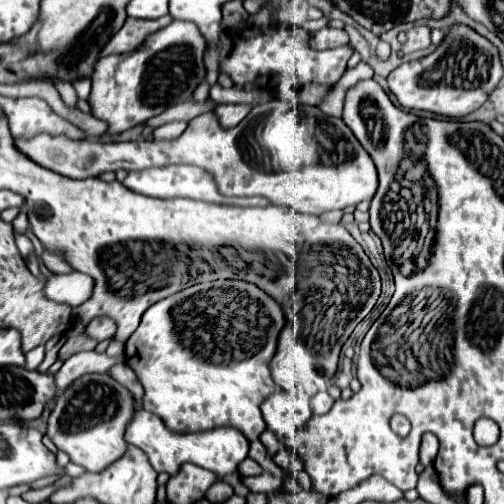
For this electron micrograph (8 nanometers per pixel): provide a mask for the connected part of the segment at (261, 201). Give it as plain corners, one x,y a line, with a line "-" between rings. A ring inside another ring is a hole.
172,164
164,168
148,168
140,172
130,172
124,180
126,188
134,188
138,194
148,194
152,198
192,198
192,200
204,200
204,202
216,202
216,204
232,204
232,206
268,206
270,202
266,198
226,198
216,190
216,184
208,172
202,168
190,166
190,164

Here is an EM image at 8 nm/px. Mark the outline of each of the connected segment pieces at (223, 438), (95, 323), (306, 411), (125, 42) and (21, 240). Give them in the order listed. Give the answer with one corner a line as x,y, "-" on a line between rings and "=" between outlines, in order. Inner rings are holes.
140,410
132,418
126,430
126,438
130,444
142,448
148,454
150,464
156,472
168,472
170,476
174,476
186,460
194,460
196,466
212,470
218,476
224,476
236,472
236,466
248,456
248,440
236,428
214,428
200,434
176,434
170,432
156,414
146,410
=
94,318
90,324
88,324
88,336
90,338
96,338
96,340
108,340
114,336
116,332
116,324
114,320
108,320
108,318
=
280,388
260,408
268,430
278,436
288,436
290,432
304,430
308,426
308,420
312,418
308,398
294,396
=
170,14
156,18
156,20
142,20
142,18
126,18
124,26
112,36
112,40
104,46
104,52
100,56
108,54
124,54
140,48
140,42
144,42
152,32
158,32
160,28
168,26
174,18
=
14,232
14,237
16,240
16,246
18,246
18,250
20,250
20,256
22,256
22,258
28,262
30,254
34,252
34,246
32,246
30,238
26,238
26,236
20,236
20,234
16,234
16,232

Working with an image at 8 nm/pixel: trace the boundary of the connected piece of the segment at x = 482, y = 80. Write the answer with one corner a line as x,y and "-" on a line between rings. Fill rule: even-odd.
454,26
446,34
444,42
432,54
428,54
426,58
420,58
420,60
400,64
388,76
388,88
404,110
410,110
410,112
424,110
424,112
432,112
432,114
438,114
444,118
464,118
488,100
490,92
498,86
500,78
502,78
502,64
500,64
498,50
486,38
476,34
474,30
470,30
466,26

